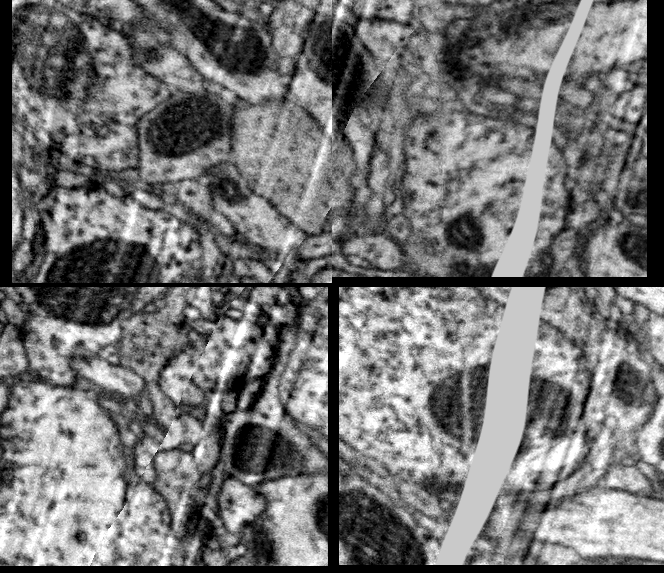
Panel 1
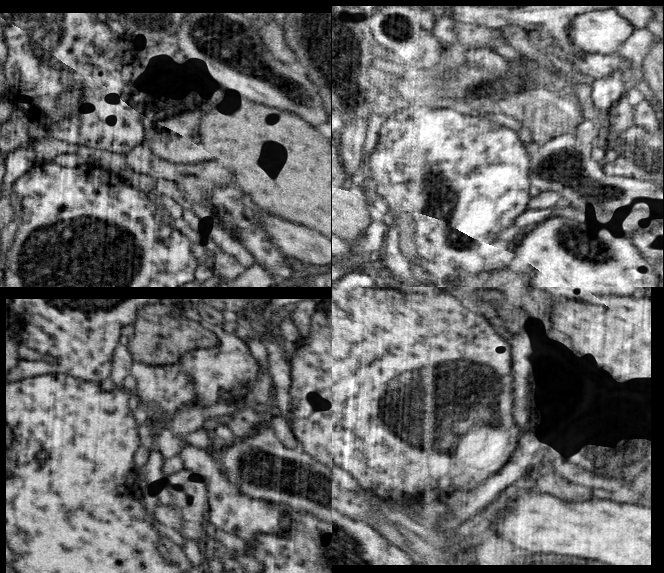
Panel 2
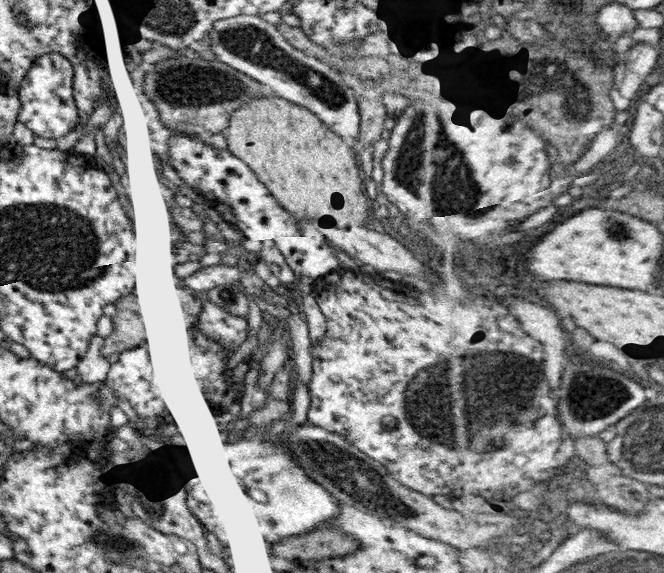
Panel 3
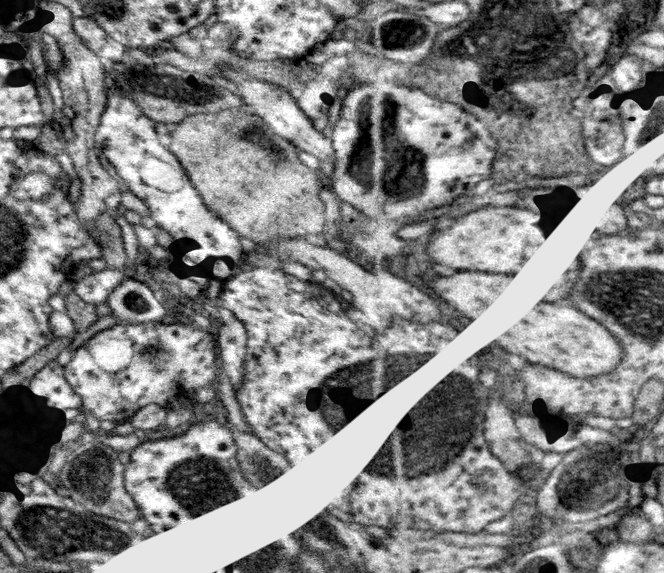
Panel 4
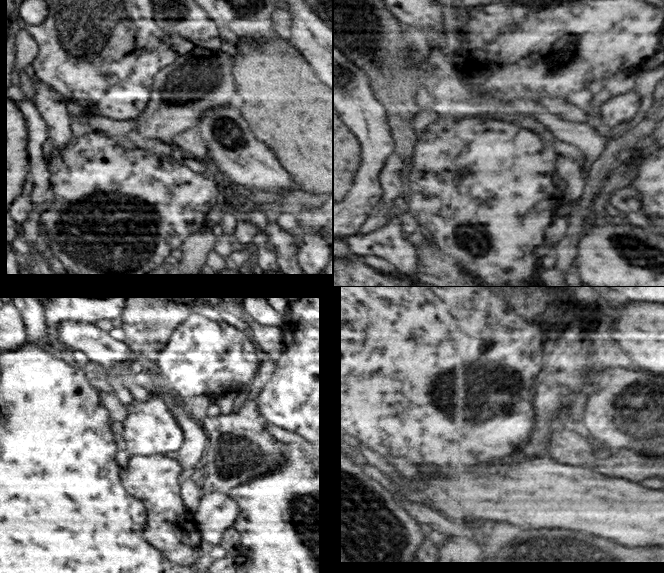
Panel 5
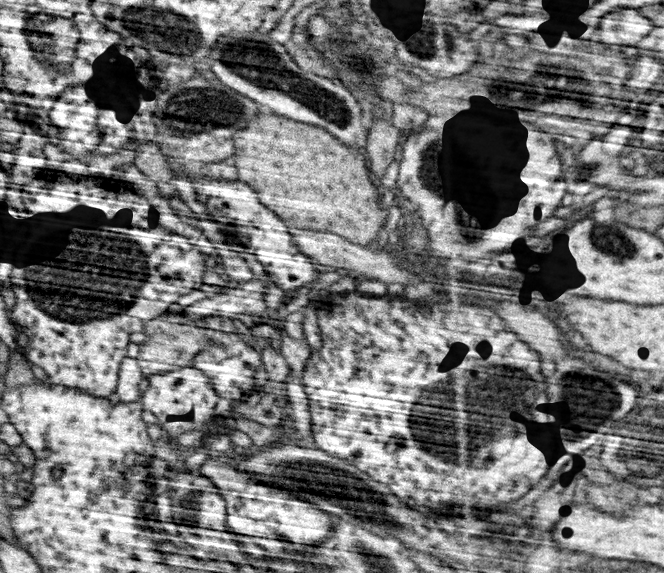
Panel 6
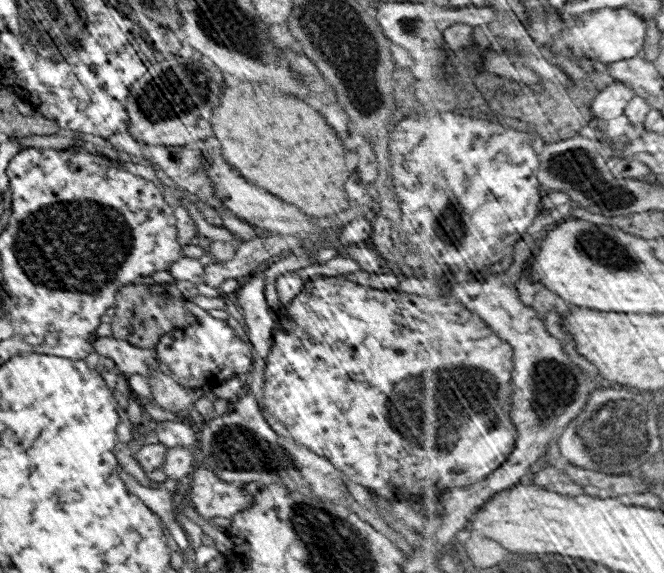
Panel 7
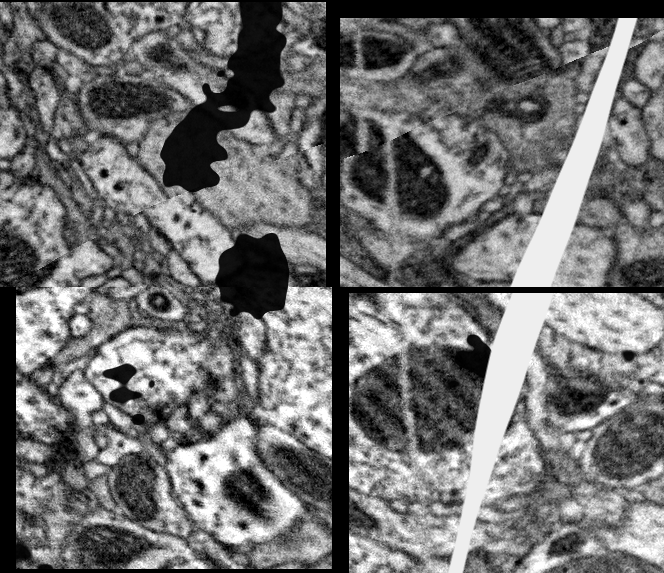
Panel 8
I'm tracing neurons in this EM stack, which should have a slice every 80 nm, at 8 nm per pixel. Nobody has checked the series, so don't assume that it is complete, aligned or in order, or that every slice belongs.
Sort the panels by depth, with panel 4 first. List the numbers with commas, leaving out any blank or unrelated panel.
4, 8, 3, 6, 2, 7, 1, 5

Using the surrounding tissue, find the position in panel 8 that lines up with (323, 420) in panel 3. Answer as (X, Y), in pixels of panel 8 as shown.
(271, 416)

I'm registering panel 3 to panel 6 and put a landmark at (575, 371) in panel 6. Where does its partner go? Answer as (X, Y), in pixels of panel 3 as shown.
(578, 360)

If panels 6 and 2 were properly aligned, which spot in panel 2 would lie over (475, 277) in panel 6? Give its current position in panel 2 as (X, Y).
(463, 281)

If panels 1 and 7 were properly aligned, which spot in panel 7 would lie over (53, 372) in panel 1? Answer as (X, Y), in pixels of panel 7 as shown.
(44, 339)

